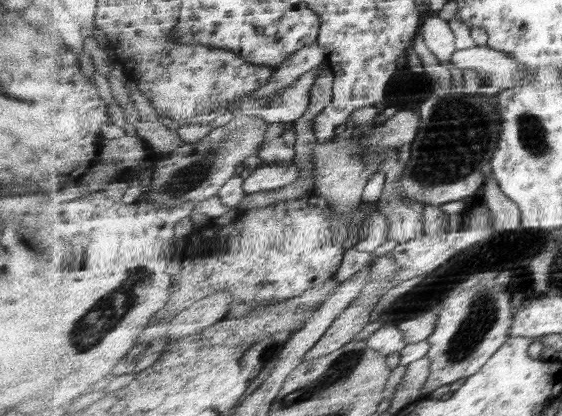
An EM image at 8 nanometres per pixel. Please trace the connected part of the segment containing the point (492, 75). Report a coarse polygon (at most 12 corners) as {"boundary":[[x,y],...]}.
{"boundary":[[489,46],[457,50],[450,63],[474,70],[498,94],[530,81],[522,64]]}

